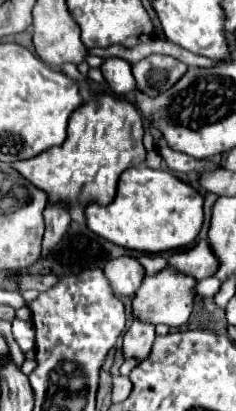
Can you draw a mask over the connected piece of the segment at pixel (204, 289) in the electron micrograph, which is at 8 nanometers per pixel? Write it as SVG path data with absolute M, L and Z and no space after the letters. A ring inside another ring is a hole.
M208 277L194 287L194 293L196 297L214 297L218 293L218 287L220 287L220 281L216 277Z

